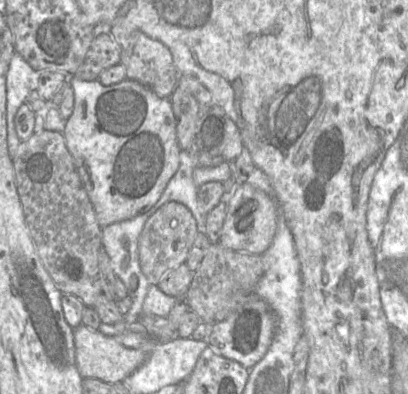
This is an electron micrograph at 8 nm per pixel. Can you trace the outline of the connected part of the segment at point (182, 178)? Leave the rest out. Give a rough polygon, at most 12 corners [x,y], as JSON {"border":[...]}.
{"border":[[187,151],[154,204],[183,203],[200,233],[206,233],[206,214],[198,202],[193,179],[195,164]]}

